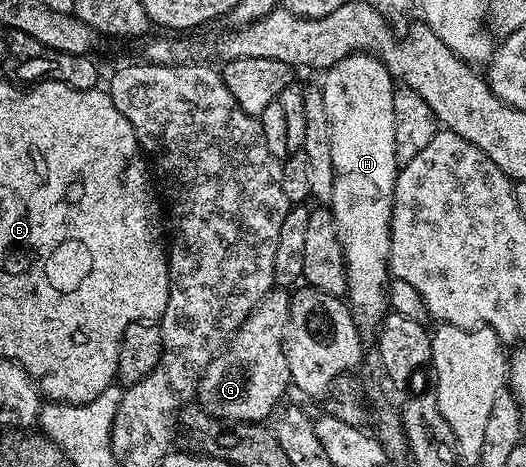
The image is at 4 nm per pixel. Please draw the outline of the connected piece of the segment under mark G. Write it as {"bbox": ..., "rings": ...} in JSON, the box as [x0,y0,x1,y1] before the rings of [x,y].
{"bbox":[195,286,291,424],"rings":[[[280,286],[270,288],[267,295],[257,303],[255,310],[242,322],[233,339],[220,349],[213,361],[205,367],[205,373],[197,383],[195,400],[206,414],[226,422],[234,420],[252,424],[268,421],[268,416],[274,415],[273,407],[280,402],[281,395],[291,388],[289,367],[285,357],[285,327],[289,321],[290,299],[290,293],[286,289]]]}

